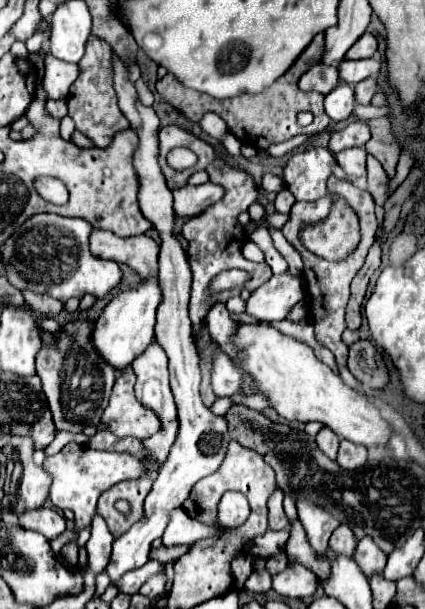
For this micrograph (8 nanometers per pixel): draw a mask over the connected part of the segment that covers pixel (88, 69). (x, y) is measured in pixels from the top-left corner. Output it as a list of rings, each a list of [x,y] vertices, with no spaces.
[[[95,36],[87,40],[85,56],[79,62],[79,76],[69,88],[67,106],[69,106],[69,116],[75,122],[75,128],[87,138],[91,138],[99,148],[109,146],[117,130],[129,128],[127,118],[121,114],[117,106],[117,96],[113,88],[113,50],[105,40],[99,40]]]

